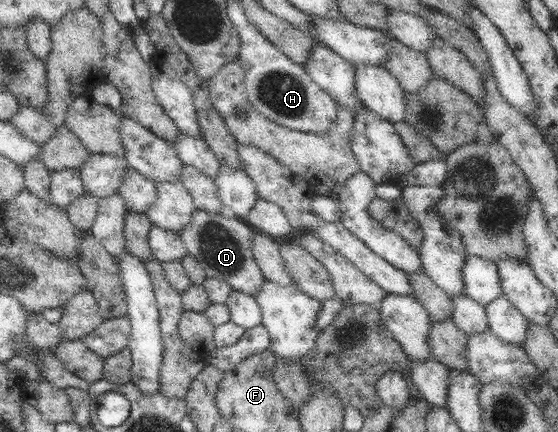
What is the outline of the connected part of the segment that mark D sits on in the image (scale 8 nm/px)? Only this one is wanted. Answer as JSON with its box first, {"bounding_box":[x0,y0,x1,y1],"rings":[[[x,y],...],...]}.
{"bounding_box":[179,210,265,297],"rings":[[[194,210],[190,223],[179,235],[187,248],[187,254],[192,255],[201,263],[207,277],[223,280],[232,288],[254,297],[263,287],[265,278],[256,264],[251,249],[253,233],[254,229],[246,221],[228,213],[218,214]]]}

